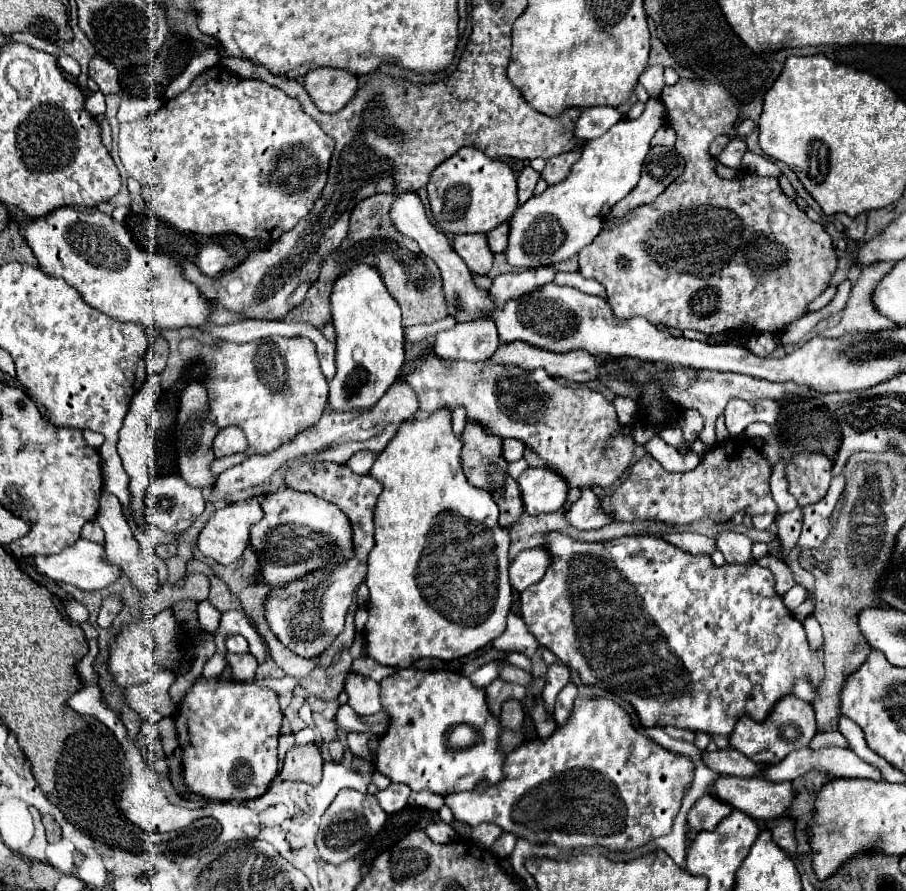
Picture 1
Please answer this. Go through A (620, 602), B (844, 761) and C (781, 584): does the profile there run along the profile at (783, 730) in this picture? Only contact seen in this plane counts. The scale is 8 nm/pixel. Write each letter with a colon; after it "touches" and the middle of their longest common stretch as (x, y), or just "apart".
A: touches (762, 719)
B: touches (788, 754)
C: apart

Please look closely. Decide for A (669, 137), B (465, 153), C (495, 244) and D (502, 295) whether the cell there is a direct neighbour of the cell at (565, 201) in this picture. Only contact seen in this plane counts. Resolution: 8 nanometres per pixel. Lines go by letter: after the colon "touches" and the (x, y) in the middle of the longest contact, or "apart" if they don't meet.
A: touches (655, 132)
B: touches (512, 213)
C: touches (507, 237)
D: touches (535, 267)

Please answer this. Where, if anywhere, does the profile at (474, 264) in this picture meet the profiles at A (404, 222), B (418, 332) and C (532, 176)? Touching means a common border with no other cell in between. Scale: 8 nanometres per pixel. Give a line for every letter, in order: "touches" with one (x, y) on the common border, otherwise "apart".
A: touches (460, 257)
B: apart
C: apart

